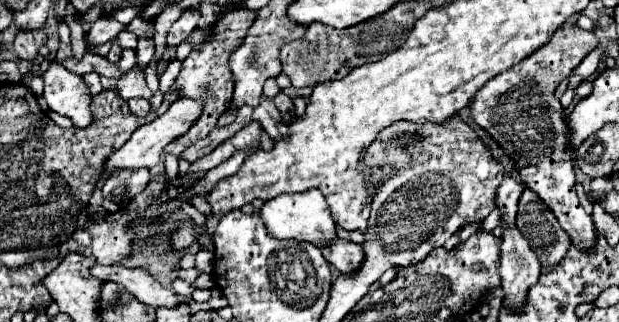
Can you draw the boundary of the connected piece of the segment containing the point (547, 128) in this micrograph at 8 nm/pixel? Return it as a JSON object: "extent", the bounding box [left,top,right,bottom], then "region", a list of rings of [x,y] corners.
{"extent":[471,24,599,250],"region":[[[565,24],[555,32],[549,44],[525,58],[525,62],[491,78],[471,102],[471,118],[475,124],[481,126],[515,162],[521,184],[539,194],[579,250],[595,246],[597,232],[573,188],[575,172],[571,164],[573,150],[569,150],[569,126],[565,126],[563,106],[559,98],[555,98],[555,90],[569,78],[581,60],[597,48],[597,44],[599,38],[593,32],[581,30],[577,24]]]}

